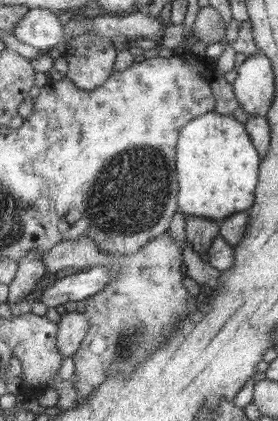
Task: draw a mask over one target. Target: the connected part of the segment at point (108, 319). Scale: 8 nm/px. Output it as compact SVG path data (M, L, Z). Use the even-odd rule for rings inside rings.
M170 231L163 233L160 237L155 237L135 254L105 254L96 245L95 239L88 236L61 241L52 250L42 254L48 271L57 272L63 268L86 270L105 265L114 272L114 278L100 293L85 299L84 313L88 315L89 330L87 330L80 349L72 354L76 369L71 381L80 398L87 398L94 389L99 388L116 374L131 374L140 362L147 360L150 354L161 347L161 343L165 342L165 337L169 335L169 332L178 326L178 320L182 314L198 309L199 303L184 285L183 274L179 269L184 262L183 249L177 241L171 239L169 233Z

